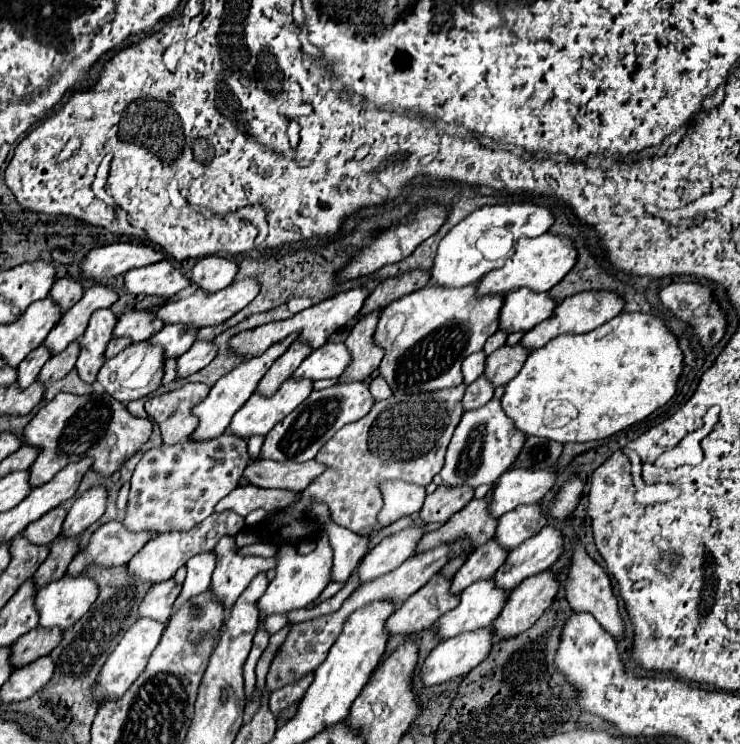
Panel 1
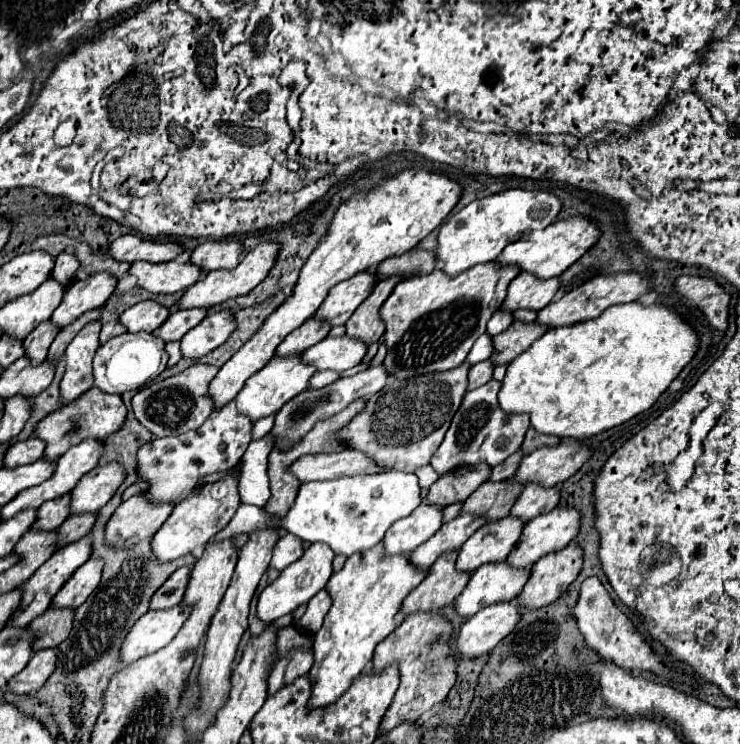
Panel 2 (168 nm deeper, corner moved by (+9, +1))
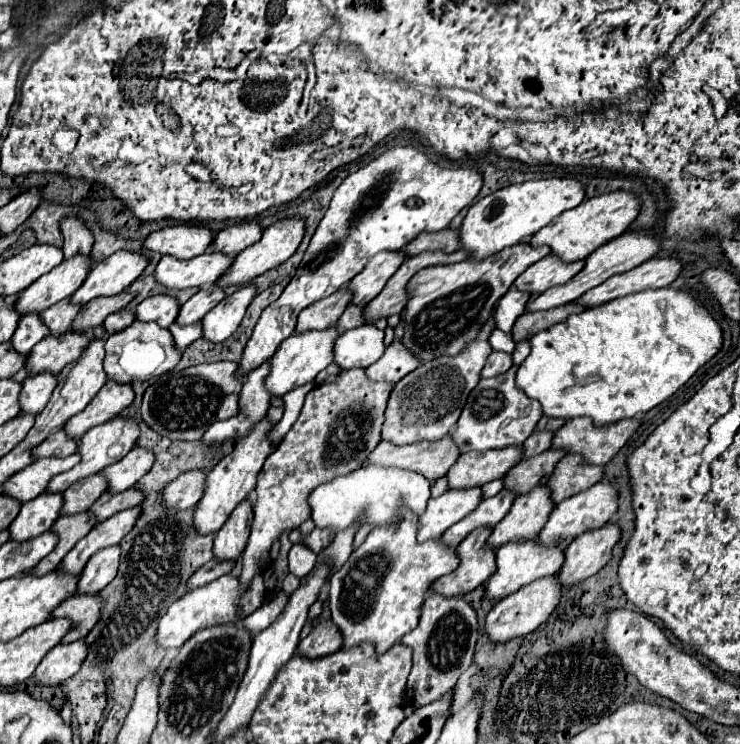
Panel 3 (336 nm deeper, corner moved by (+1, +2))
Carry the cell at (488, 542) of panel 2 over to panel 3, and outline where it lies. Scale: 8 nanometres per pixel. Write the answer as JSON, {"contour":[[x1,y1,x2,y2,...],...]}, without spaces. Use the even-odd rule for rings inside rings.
{"contour":[[544,485,534,487,530,493,516,497,508,515,492,529,486,549,498,549,510,541,532,541,546,525,554,503]]}

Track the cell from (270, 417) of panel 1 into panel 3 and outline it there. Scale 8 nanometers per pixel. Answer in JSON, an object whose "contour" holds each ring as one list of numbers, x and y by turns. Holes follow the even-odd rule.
{"contour":[[330,327,326,331,308,331,308,333,290,335,288,339,284,339,278,351,274,353,274,357,270,359,270,373,266,375,266,381,264,381,268,393,280,399,286,393,294,391,296,387,314,381,314,377,334,361,332,343,336,337,338,337,336,327]]}

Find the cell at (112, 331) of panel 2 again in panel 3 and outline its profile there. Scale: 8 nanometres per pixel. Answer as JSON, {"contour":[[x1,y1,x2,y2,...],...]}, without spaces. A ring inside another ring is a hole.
{"contour":[[122,309,122,311,118,311,118,313,108,315,108,317,106,317,106,321,104,321,104,327,106,327,106,331,108,331,108,333,118,333,118,331,126,329,128,325,132,325,132,321,134,321,134,319,136,319,136,317,134,317,134,313,132,313,132,311]]}

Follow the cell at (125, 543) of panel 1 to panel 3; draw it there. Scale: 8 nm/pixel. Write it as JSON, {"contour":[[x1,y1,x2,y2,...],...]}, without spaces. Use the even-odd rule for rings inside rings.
{"contour":[[200,469,186,471,180,477,176,477,172,483,168,483,162,491,162,503,166,509,178,509,186,511,196,505,196,501,202,497,204,489,204,473]]}

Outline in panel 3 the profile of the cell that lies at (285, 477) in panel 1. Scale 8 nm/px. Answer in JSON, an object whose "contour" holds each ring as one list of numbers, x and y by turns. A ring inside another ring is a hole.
{"contour":[[446,435,444,439,434,443,420,441,402,447,388,441,380,441,378,447,366,457,364,465,410,469,422,473,432,481,444,477,458,457,458,447,452,443,452,437]]}

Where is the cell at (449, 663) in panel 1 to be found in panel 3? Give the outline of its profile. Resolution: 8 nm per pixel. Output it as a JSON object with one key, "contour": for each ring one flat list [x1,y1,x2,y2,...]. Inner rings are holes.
{"contour":[[550,575,550,577,544,577,544,579,536,579,532,585,526,585,522,589,518,589,516,593,500,599,490,609,490,613,486,615,484,633,486,633,488,641,506,643,506,641,510,641,514,637,524,637,526,633,534,631,538,625,542,625,550,617,550,613,558,605,560,591,562,591,562,585,556,581,554,575]]}

